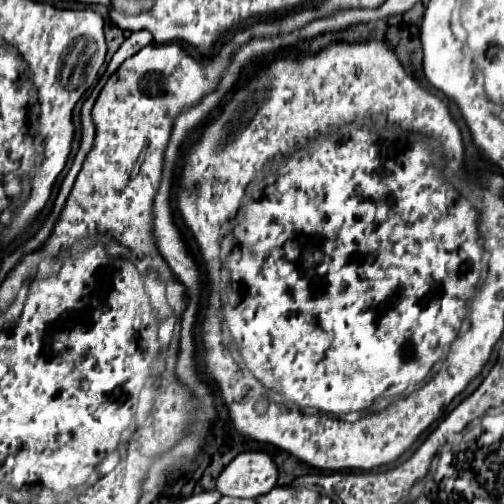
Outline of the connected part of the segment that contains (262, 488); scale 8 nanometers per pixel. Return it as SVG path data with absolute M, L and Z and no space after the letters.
M263 451L237 455L217 477L215 491L229 497L253 499L269 493L277 483L277 465Z

